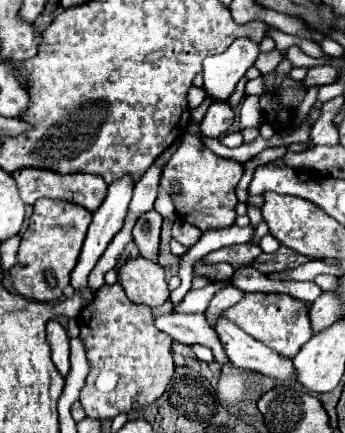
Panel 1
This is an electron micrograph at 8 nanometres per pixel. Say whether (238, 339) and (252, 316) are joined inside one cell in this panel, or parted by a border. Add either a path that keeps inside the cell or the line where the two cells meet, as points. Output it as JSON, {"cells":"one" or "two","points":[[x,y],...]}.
{"cells":"two","points":[[222,315],[235,322],[238,326],[241,326],[244,332],[256,337],[256,340],[265,344],[268,348],[275,350],[281,357],[292,359]]}

